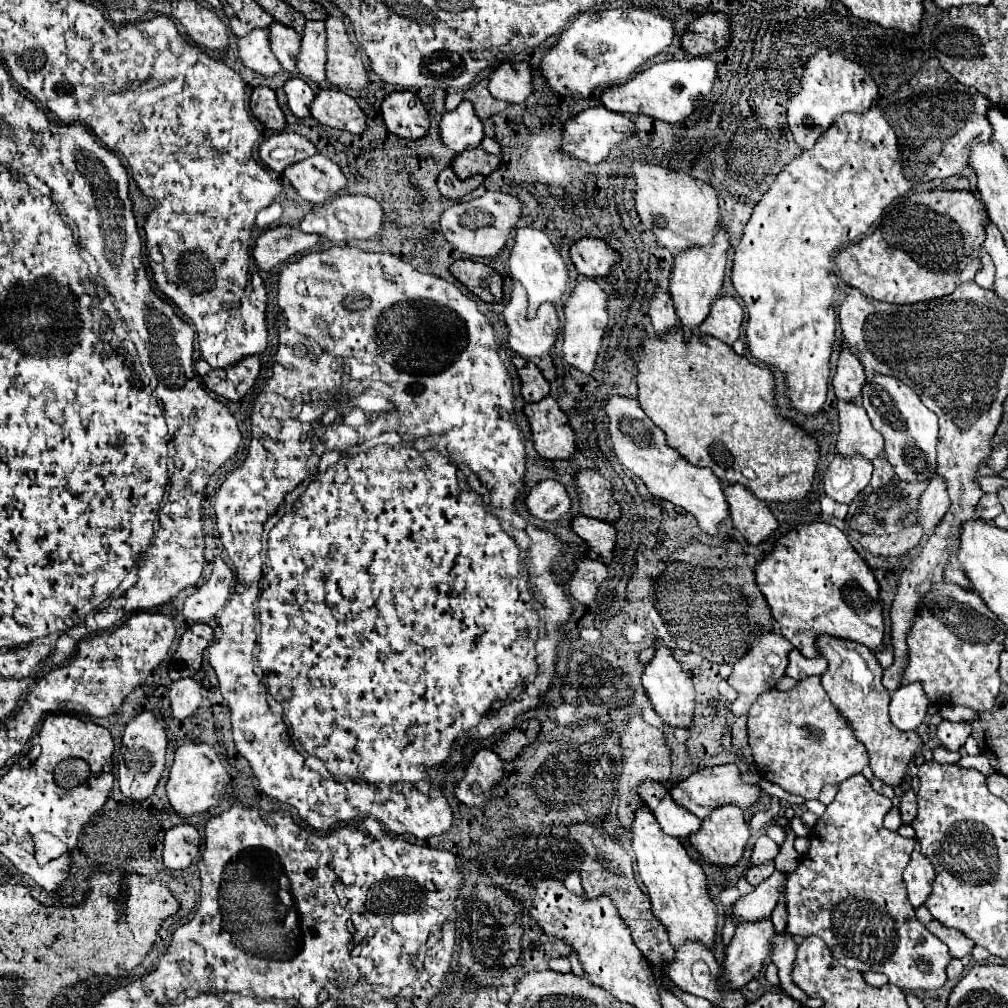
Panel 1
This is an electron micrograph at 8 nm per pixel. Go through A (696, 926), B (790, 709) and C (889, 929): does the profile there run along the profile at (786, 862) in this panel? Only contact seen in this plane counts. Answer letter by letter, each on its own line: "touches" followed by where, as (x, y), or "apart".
A: apart
B: apart
C: touches (796, 867)

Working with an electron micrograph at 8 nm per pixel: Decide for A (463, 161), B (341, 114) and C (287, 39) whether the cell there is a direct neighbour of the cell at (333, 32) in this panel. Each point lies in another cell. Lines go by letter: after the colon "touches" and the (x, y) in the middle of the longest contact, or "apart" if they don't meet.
A: apart
B: touches (342, 89)
C: apart

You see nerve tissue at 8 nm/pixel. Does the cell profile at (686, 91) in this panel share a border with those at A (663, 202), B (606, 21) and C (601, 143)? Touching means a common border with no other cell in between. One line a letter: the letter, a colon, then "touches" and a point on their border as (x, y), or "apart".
A: apart
B: touches (619, 83)
C: touches (612, 110)

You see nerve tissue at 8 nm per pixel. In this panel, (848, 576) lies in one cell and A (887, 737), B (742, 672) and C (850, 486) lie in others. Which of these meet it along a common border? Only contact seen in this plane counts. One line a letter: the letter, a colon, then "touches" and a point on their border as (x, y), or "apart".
A: touches (841, 638)
B: touches (787, 640)
C: apart

